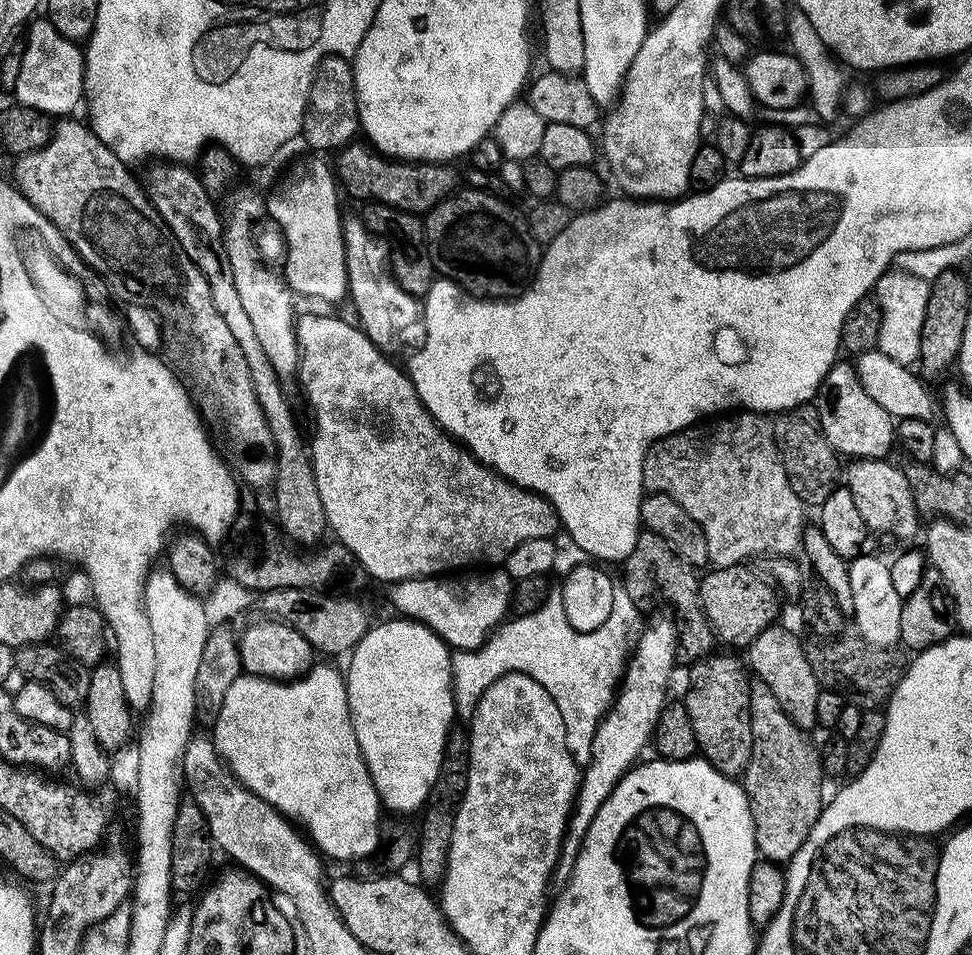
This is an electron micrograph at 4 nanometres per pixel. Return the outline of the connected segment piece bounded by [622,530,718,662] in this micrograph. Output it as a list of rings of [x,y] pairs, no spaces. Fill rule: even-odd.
[[[647,530],[641,531],[634,542],[634,550],[622,561],[624,568],[624,580],[622,586],[626,594],[638,606],[645,606],[655,598],[656,592],[661,592],[668,600],[676,600],[676,634],[678,637],[678,652],[684,656],[688,662],[695,662],[703,656],[713,655],[718,641],[716,635],[712,633],[712,627],[708,625],[708,619],[704,616],[704,611],[700,608],[698,596],[698,572],[670,547],[670,542],[665,542],[658,538],[658,534]]]

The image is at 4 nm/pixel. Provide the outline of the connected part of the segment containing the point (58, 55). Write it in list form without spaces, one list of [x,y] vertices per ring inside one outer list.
[[[46,18],[31,21],[26,31],[21,73],[12,89],[15,101],[53,118],[71,115],[71,111],[79,102],[81,105],[85,97],[83,49],[58,33]]]

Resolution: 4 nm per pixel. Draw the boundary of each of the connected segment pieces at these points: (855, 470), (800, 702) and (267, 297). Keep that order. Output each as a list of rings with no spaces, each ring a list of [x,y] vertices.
[[[887,459],[852,460],[846,468],[846,487],[858,505],[862,522],[866,522],[869,533],[885,532],[896,540],[908,540],[919,530],[922,517],[915,508],[914,494],[906,474],[888,463]]]
[[[773,626],[762,630],[762,634],[758,634],[758,638],[754,638],[754,642],[748,645],[746,660],[751,671],[760,675],[757,676],[759,683],[770,686],[770,694],[778,698],[792,721],[800,728],[812,730],[817,727],[816,703],[822,689],[818,678],[812,672],[805,645],[800,645],[799,638],[790,629],[780,627]]]
[[[248,188],[240,192],[228,204],[228,216],[223,217],[224,246],[226,258],[230,262],[231,273],[234,274],[235,289],[239,300],[243,303],[247,317],[254,326],[255,336],[259,344],[266,350],[270,363],[278,376],[287,378],[300,367],[300,347],[296,341],[296,317],[298,309],[292,305],[294,293],[288,287],[285,277],[269,266],[257,248],[257,229],[252,223],[266,212],[266,200],[254,189]]]

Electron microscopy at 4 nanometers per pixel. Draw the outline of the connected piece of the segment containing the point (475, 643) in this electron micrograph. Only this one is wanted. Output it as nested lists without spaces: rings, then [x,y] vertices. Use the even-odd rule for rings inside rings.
[[[480,570],[475,574],[461,576],[464,576],[461,580],[419,576],[413,580],[395,581],[391,585],[392,604],[400,611],[397,613],[401,617],[425,624],[453,649],[475,650],[484,645],[485,640],[499,629],[509,615],[508,603],[512,600],[514,581],[503,570]],[[476,574],[477,576],[472,576]]]

